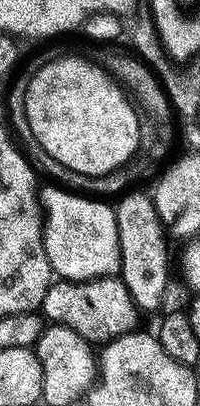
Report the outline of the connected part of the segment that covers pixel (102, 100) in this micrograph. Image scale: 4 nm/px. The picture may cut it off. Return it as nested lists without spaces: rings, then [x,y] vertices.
[[[66,55],[46,63],[34,76],[26,79],[27,96],[24,97],[28,124],[36,141],[56,161],[82,175],[106,175],[110,170],[125,165],[139,151],[140,122],[130,96],[113,76],[97,62]]]

